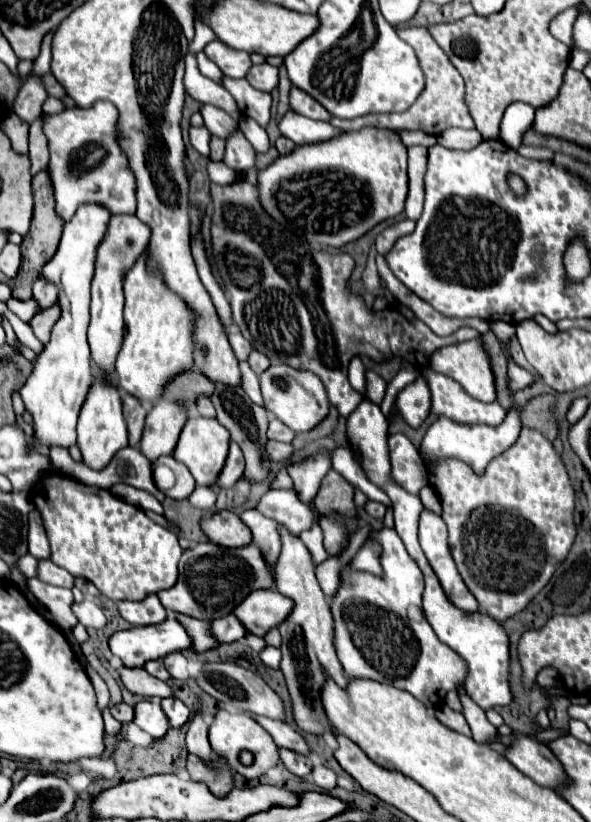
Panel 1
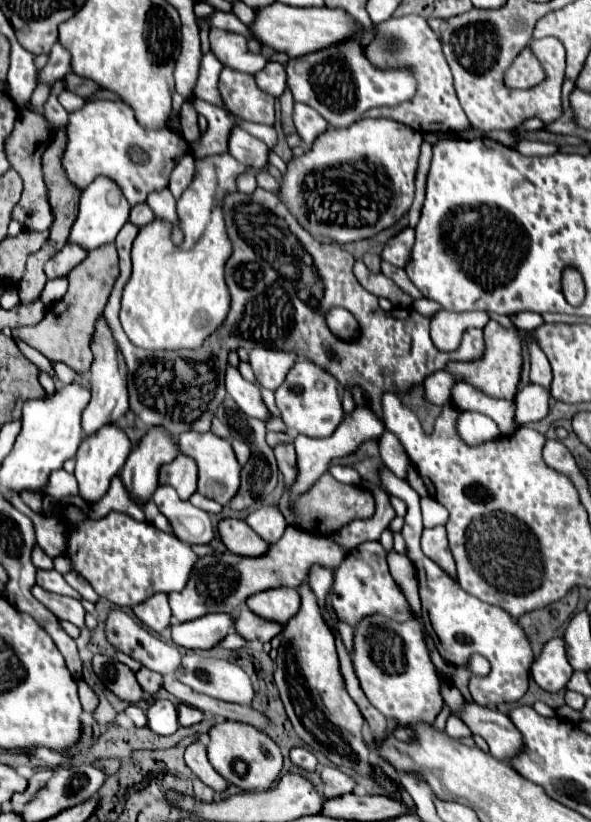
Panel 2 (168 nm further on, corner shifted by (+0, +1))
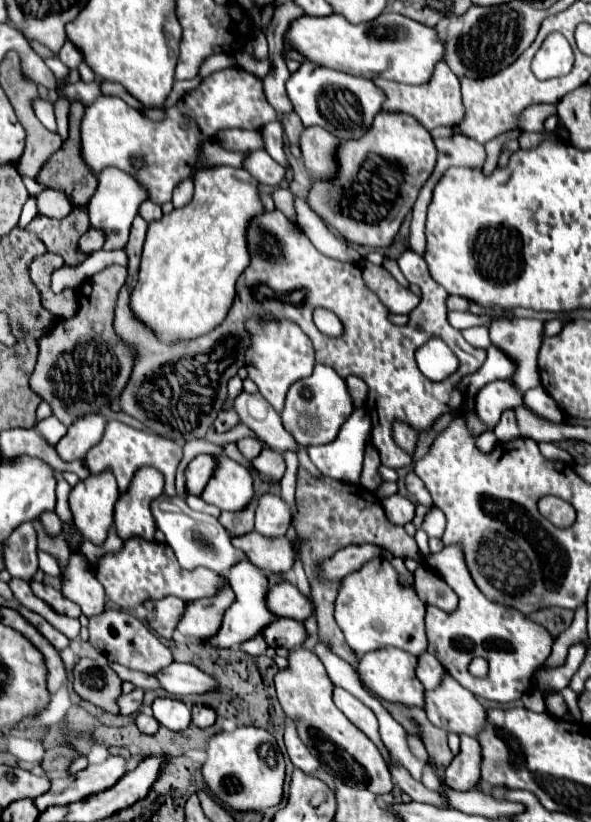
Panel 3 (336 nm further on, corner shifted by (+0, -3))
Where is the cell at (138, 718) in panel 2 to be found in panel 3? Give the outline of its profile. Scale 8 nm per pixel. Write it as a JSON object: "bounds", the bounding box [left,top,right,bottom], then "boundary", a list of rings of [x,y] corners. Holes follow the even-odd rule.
{"bounds":[135,713,159,735],"boundary":[[[137,713],[135,725],[137,725],[137,727],[139,727],[139,731],[141,731],[141,733],[145,733],[145,735],[153,735],[153,733],[159,729],[159,723],[157,723],[153,717],[143,715],[143,713]]]}

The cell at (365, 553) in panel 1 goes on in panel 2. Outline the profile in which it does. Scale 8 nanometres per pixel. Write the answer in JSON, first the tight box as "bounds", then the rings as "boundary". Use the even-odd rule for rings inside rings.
{"bounds":[331,541,413,629],"boundary":[[[379,541],[375,543],[361,543],[361,547],[355,547],[349,551],[341,567],[335,571],[335,581],[333,581],[333,593],[331,593],[331,605],[339,621],[345,621],[351,625],[351,629],[357,627],[357,623],[369,615],[383,615],[393,621],[407,621],[413,617],[413,611],[395,585],[387,561],[387,553],[381,547]]]}

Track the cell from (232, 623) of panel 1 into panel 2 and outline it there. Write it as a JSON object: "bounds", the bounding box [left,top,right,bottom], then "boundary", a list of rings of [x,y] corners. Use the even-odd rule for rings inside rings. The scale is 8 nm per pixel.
{"bounds":[235,605,281,643],"boundary":[[[247,605],[239,607],[239,615],[235,617],[235,629],[239,635],[243,635],[247,641],[261,641],[267,643],[271,641],[275,635],[281,633],[281,623],[273,623],[267,621],[259,615],[255,615],[253,611],[249,611]]]}

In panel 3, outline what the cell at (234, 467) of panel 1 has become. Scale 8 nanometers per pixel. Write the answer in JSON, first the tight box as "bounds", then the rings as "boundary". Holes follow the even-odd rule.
{"bounds":[237,437,263,461],"boundary":[[[249,437],[237,441],[237,447],[239,447],[239,451],[243,453],[243,457],[245,457],[247,461],[253,461],[253,459],[259,455],[259,451],[263,449],[257,439],[249,439]]]}

